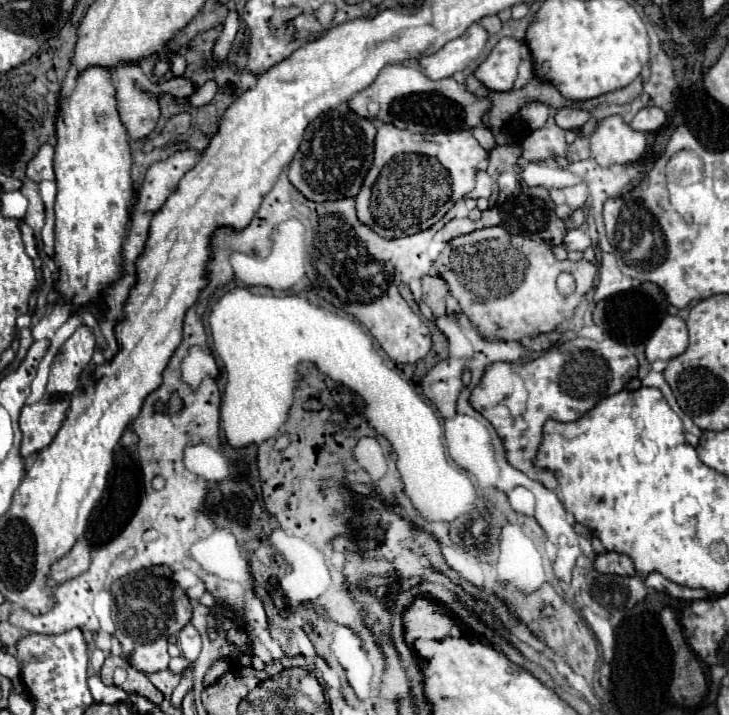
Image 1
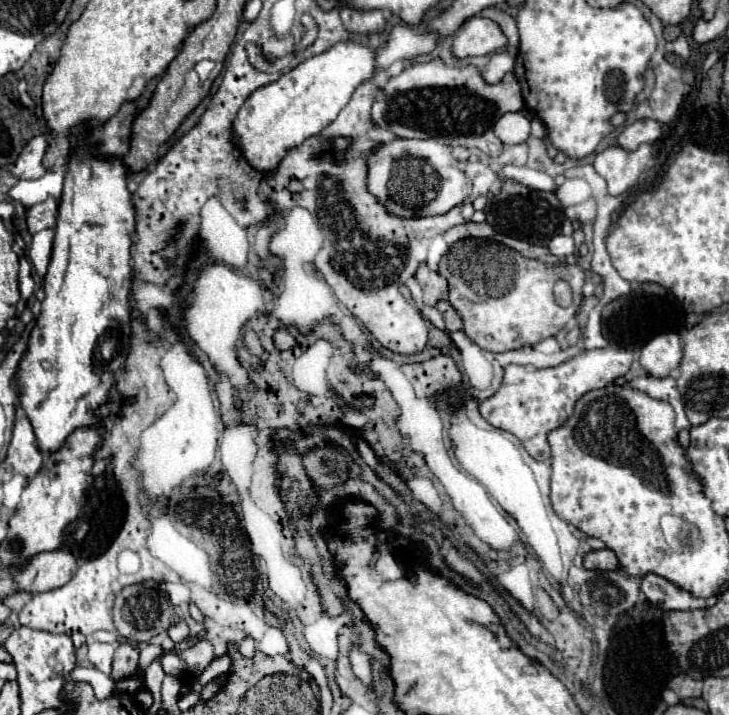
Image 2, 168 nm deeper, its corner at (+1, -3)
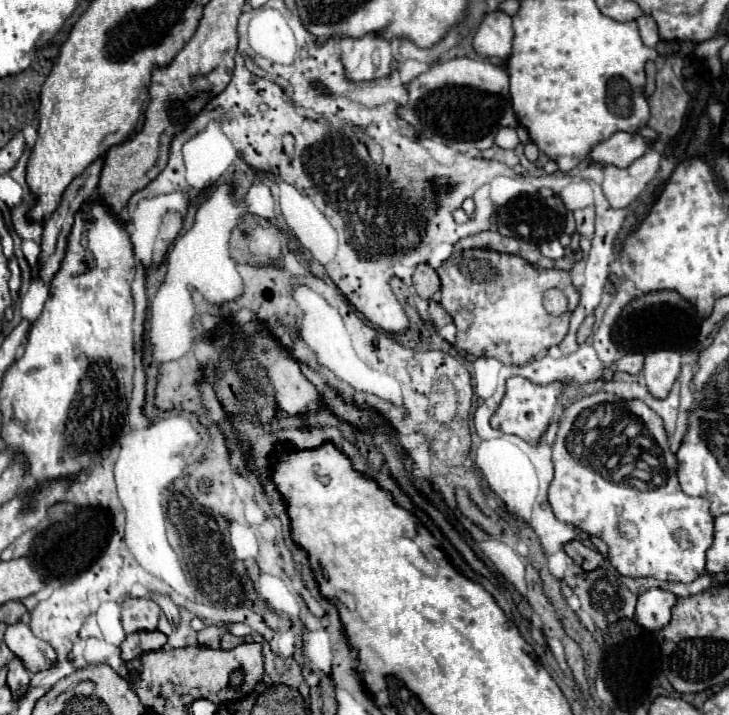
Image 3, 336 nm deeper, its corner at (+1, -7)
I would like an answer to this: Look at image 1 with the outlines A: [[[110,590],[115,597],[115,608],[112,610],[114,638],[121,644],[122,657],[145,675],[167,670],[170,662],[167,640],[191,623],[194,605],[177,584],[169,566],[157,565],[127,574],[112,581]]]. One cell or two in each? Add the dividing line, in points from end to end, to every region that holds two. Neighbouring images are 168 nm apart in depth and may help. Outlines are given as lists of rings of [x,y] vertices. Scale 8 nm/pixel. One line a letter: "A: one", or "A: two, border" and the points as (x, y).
A: one

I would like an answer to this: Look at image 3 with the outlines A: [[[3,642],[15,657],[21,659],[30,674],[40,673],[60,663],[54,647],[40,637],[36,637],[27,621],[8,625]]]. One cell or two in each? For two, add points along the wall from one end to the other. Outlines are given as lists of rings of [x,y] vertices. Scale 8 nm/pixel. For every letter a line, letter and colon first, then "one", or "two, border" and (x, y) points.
A: one

